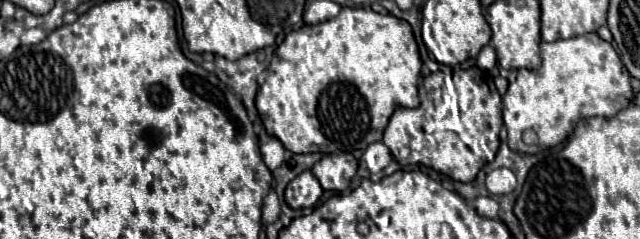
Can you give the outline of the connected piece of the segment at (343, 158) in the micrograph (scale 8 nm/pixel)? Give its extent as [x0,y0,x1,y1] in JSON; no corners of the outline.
[313,153,357,191]

